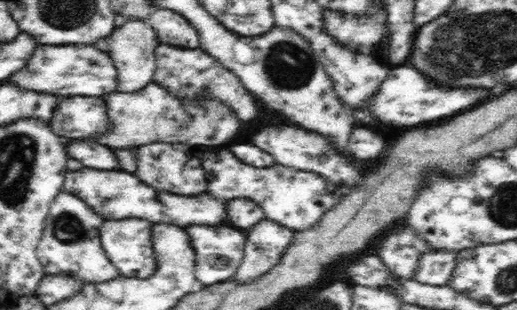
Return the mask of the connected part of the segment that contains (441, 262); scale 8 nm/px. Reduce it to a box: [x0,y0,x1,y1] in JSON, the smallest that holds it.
[415,250,457,286]

